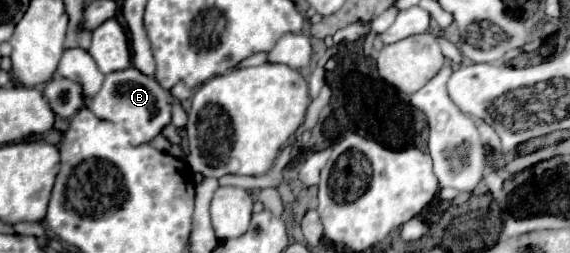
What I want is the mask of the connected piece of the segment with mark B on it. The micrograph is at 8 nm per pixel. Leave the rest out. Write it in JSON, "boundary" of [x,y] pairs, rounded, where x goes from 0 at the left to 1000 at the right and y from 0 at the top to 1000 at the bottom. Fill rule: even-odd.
{"boundary":[[[226,265],[216,281],[202,281],[195,296],[184,296],[177,360],[156,391],[153,423],[174,470],[188,470],[216,494],[230,542],[230,565],[251,573],[272,549],[300,486],[300,407],[307,407],[307,383],[300,375],[300,360],[286,352],[268,304],[251,296],[237,265]]]}

